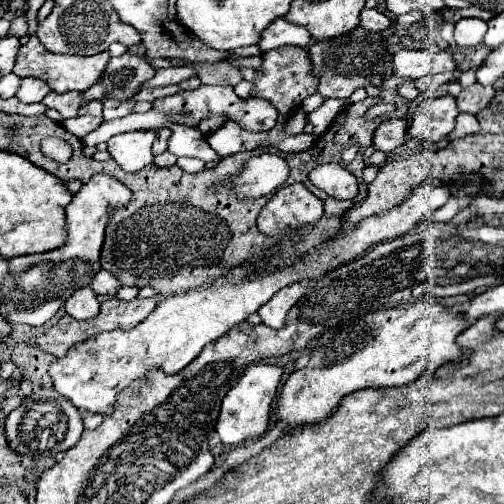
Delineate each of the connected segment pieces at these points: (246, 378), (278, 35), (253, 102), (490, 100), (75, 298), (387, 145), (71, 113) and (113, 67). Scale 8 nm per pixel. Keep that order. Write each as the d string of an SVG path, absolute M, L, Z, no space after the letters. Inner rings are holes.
M252 363L246 367L246 373L238 381L238 385L232 387L222 399L222 409L216 421L216 433L220 435L220 441L224 445L240 445L246 439L256 439L266 433L282 373L282 367L270 363Z
M276 19L270 23L270 27L262 33L262 41L258 41L260 53L266 53L270 49L278 49L278 45L298 45L308 47L310 35L306 27L292 25L286 19Z
M200 85L194 91L178 91L172 97L156 99L154 109L158 109L160 113L180 115L180 119L176 119L176 123L188 125L188 127L198 127L198 123L202 119L206 119L210 115L218 115L218 117L226 117L228 121L238 123L240 127L244 127L248 131L268 131L268 129L272 129L276 125L276 117L278 117L278 111L266 99L258 99L258 97L242 99L242 97L238 97L234 93L232 87L220 87L220 85L214 85L214 87Z
M474 83L472 87L466 87L460 91L460 95L456 97L456 105L458 105L460 113L478 115L482 109L498 105L496 103L496 89Z
M82 287L64 303L64 309L74 319L90 319L100 313L100 301L90 287Z
M386 119L374 133L374 147L380 151L392 151L406 139L408 121L406 119Z
M50 91L44 97L42 103L46 107L50 107L50 109L56 109L64 119L68 119L68 117L76 117L78 115L78 109L84 103L84 99L82 99L82 95L78 91L68 91L68 93Z
M124 53L120 57L110 57L102 77L96 81L96 85L82 91L82 95L86 101L112 99L126 103L150 77L154 77L154 73L156 71L138 55Z

